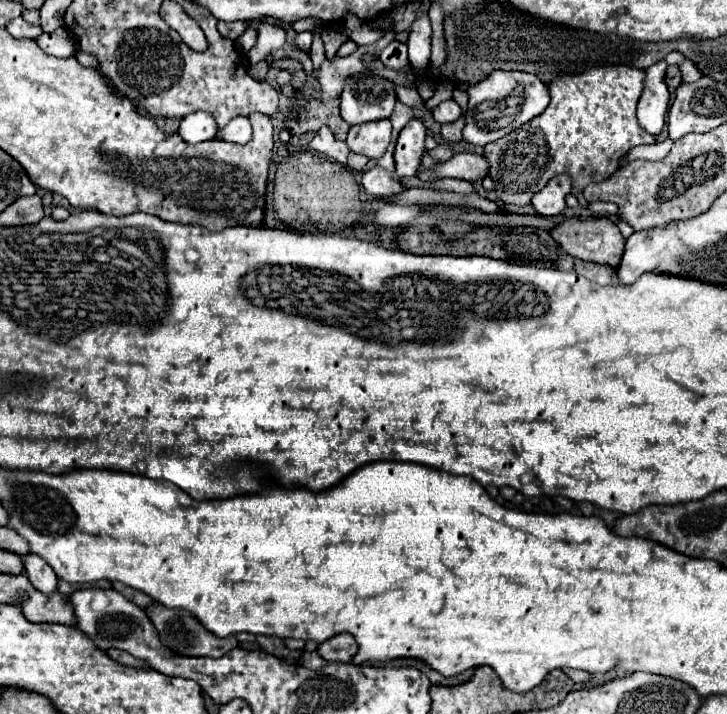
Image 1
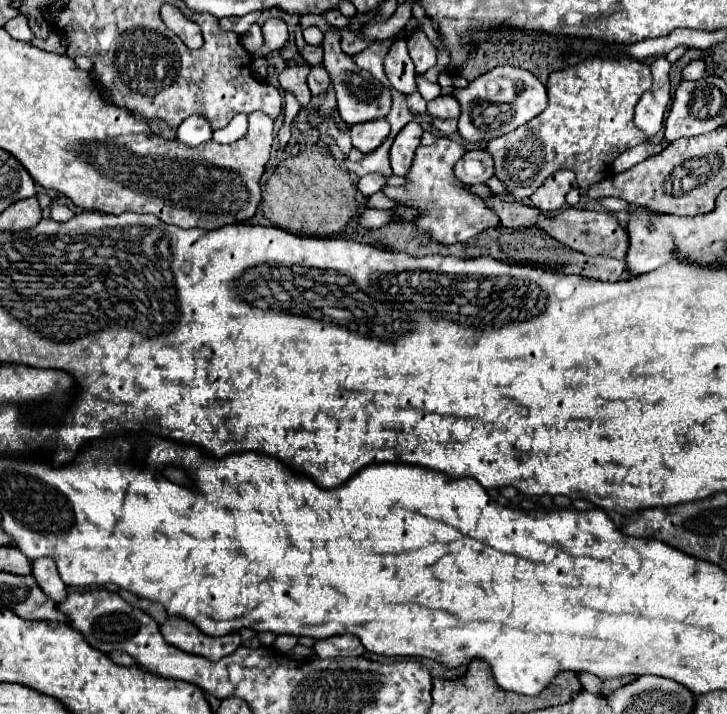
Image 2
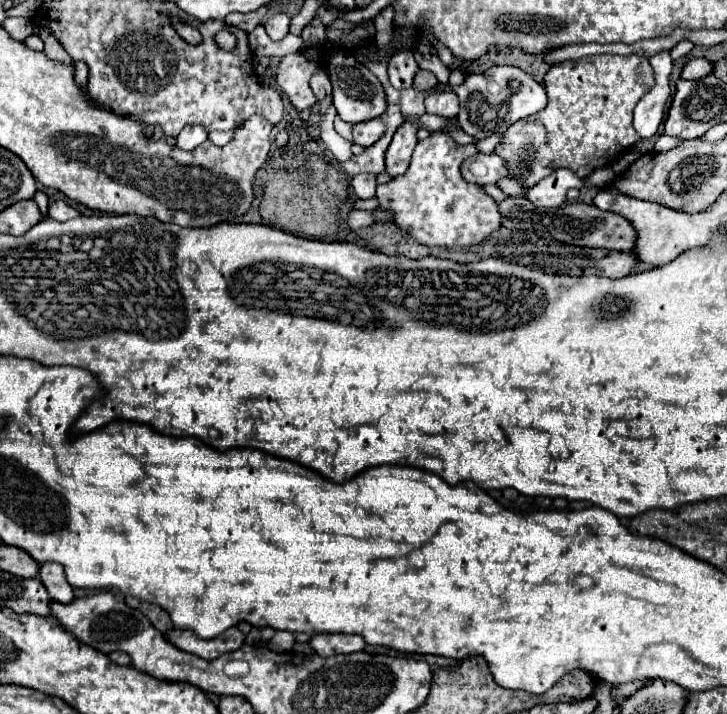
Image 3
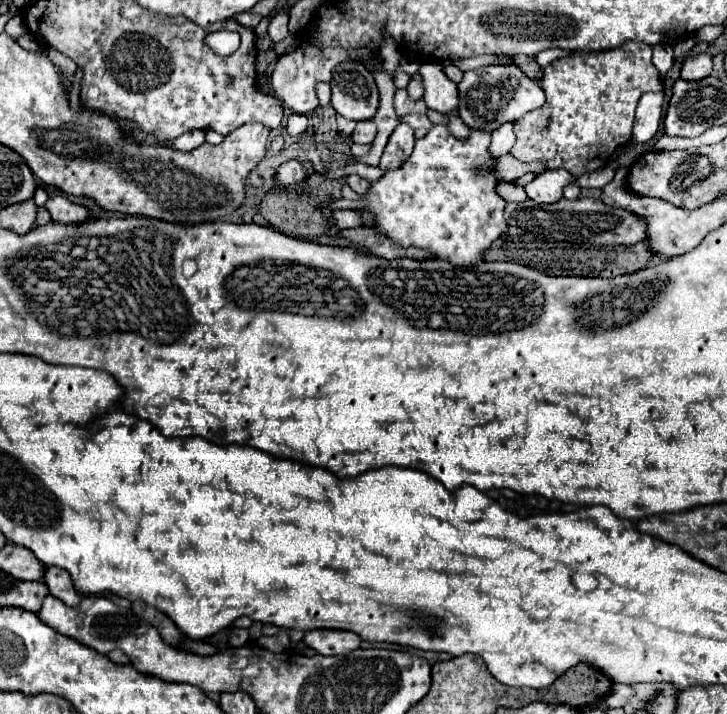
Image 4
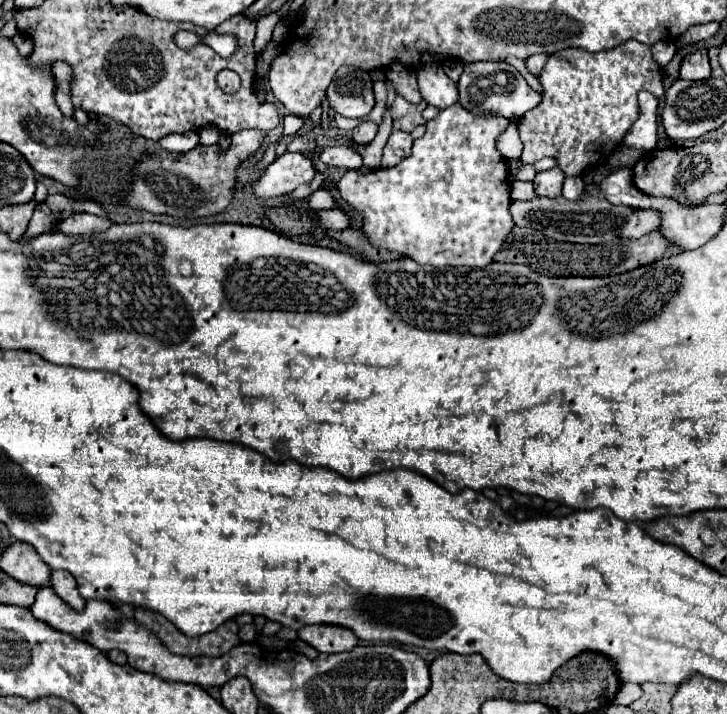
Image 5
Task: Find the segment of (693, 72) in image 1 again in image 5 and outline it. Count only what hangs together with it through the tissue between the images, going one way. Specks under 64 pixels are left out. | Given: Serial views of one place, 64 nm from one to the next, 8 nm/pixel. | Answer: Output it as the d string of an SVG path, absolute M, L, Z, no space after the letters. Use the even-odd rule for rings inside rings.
M696 48L694 52L686 54L680 66L680 78L684 80L706 80L710 78L710 64L706 48Z

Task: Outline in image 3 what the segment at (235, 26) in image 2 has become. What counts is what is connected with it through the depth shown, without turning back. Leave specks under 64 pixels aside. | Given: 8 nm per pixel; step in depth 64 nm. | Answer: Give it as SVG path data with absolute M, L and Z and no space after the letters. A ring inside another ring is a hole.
M268 6L258 8L256 12L248 12L248 14L232 14L232 16L226 16L226 24L238 26L238 28L242 28L246 32L252 32L262 22L266 12L268 12Z

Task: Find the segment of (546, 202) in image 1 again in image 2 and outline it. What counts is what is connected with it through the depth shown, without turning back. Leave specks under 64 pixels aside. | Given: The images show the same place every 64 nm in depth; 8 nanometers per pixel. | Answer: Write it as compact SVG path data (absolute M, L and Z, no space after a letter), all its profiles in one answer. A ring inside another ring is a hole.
M560 170L560 172L554 172L552 176L548 176L544 180L544 184L530 196L532 204L544 212L552 212L552 210L558 210L564 206L564 196L576 188L576 176L574 172L568 172L568 170Z

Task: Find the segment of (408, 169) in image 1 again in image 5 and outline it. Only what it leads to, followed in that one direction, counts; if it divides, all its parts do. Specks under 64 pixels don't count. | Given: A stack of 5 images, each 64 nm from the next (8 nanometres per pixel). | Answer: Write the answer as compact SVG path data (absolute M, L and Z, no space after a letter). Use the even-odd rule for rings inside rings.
M392 132L388 138L388 144L384 146L382 166L390 168L396 166L400 160L404 160L412 150L412 136L408 132Z

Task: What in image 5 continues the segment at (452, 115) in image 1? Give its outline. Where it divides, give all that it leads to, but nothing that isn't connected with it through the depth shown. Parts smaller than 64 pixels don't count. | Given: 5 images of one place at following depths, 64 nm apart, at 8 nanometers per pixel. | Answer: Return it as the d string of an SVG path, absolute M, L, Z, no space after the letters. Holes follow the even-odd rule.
M424 64L418 70L418 88L422 98L436 106L436 108L448 108L450 104L458 102L458 90L456 82L452 82L440 64Z

